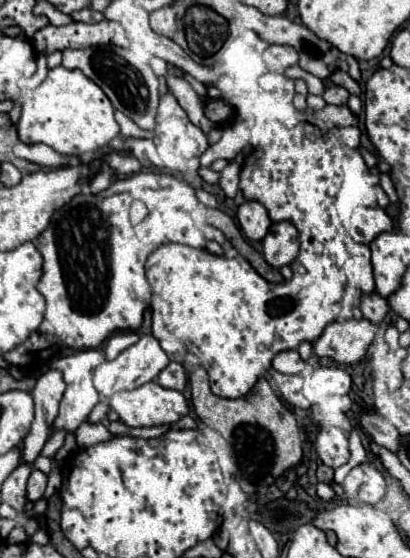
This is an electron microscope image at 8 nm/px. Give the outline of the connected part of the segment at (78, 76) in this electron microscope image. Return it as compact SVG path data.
M62 65L50 69L44 83L26 93L18 121L18 135L24 143L46 143L64 155L92 153L108 145L118 133L114 107L104 91L82 71L68 71Z

